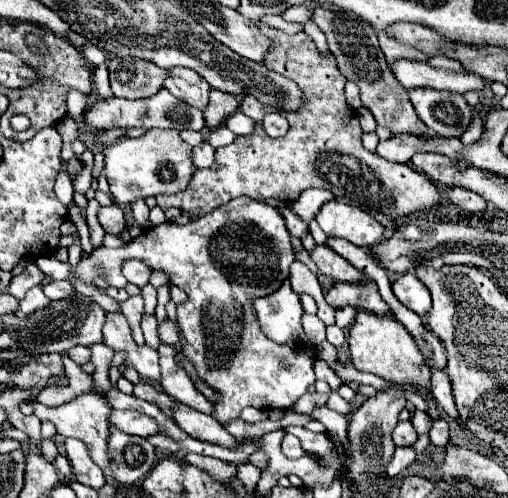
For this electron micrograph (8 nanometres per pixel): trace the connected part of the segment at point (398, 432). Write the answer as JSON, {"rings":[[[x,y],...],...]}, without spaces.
{"rings":[[[409,420],[399,422],[397,428],[393,430],[393,442],[395,446],[413,446],[417,440],[417,432]]]}

